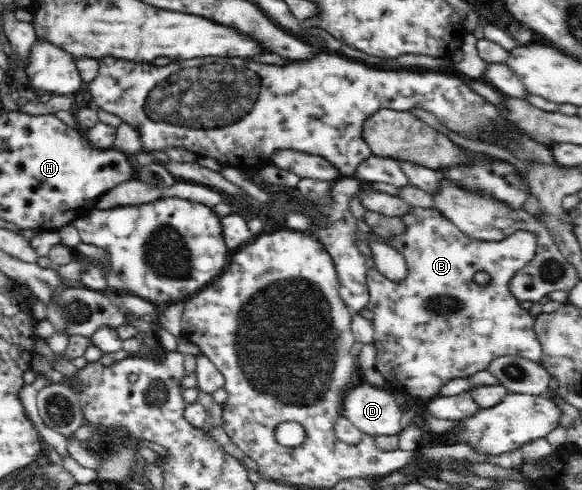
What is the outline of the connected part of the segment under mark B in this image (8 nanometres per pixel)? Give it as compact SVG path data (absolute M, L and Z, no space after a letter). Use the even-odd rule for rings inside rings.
M411 207L406 214L402 215L403 233L395 234L391 239L386 239L393 249L396 249L405 258L407 264L407 277L403 281L396 283L390 281L388 277L383 276L377 268L372 268L367 271L368 291L370 294L370 301L368 309L373 312L372 326L374 327L374 346L378 353L376 354L376 362L374 367L377 368L379 373L385 377L389 384L393 385L394 392L405 394L407 397L414 396L428 400L437 395L438 391L451 379L465 379L470 375L488 369L488 363L496 357L503 357L504 355L519 356L525 359L530 359L534 362L539 362L542 356L542 348L538 341L537 335L533 327L535 318L531 316L530 311L521 309L520 299L512 293L510 283L513 277L520 271L524 270L524 265L529 263L530 259L536 252L537 240L533 232L529 231L516 231L513 235L503 238L502 240L491 242L487 240L478 240L468 235L465 235L451 220L441 214L439 210L424 207ZM484 271L491 275L491 283L485 286L478 285L474 281L474 274Z

